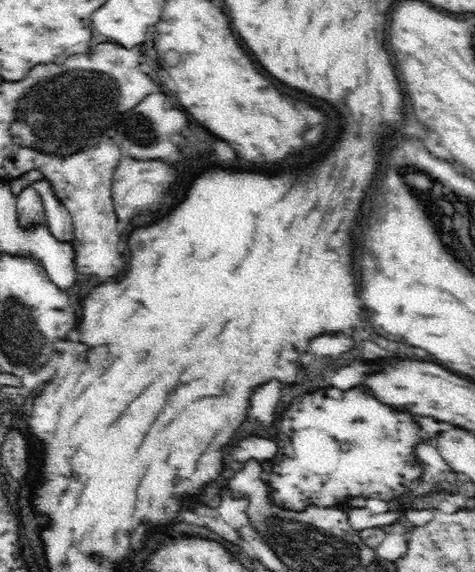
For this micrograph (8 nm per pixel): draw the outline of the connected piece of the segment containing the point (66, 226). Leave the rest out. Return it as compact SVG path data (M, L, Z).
M41 179L31 184L39 193L46 216L46 225L50 233L60 241L72 242L74 240L74 224L69 211L59 202L57 196L47 180Z

